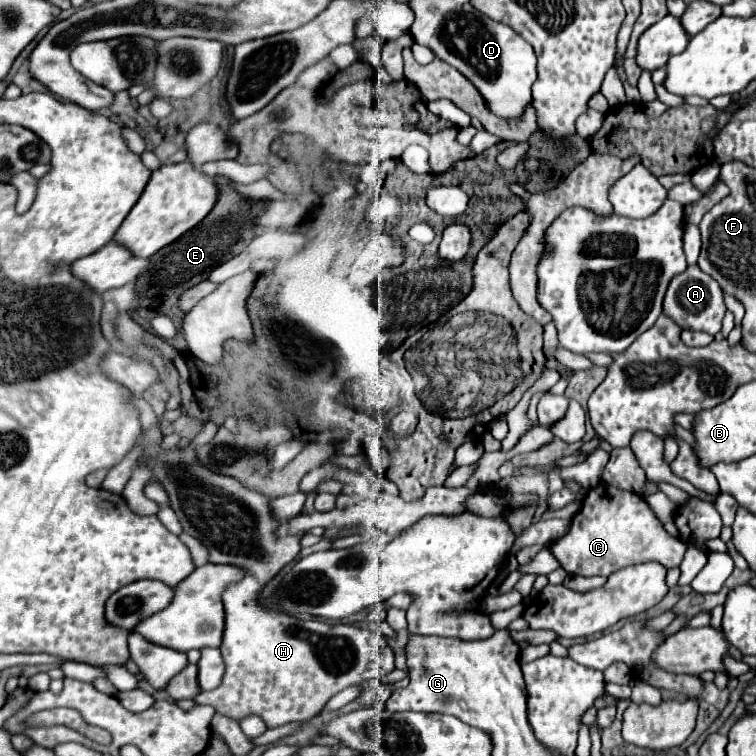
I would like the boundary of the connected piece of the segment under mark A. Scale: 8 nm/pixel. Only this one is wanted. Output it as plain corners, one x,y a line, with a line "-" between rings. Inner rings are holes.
690,265
684,273
672,279
664,297
664,315
670,317
678,327
716,335
722,329
724,313
726,313
724,293
720,285
710,275
700,271
698,265

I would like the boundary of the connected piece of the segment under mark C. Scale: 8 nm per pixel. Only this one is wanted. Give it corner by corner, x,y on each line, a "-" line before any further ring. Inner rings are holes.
600,481
596,489
590,489
580,513
572,519
570,531
550,545
552,555
558,559
560,567
570,575
612,575
632,563
662,563
666,569
678,567
684,559
686,545
676,537
668,535
652,513
648,503
630,491
620,491
-
614,489
614,497
608,497
608,491

